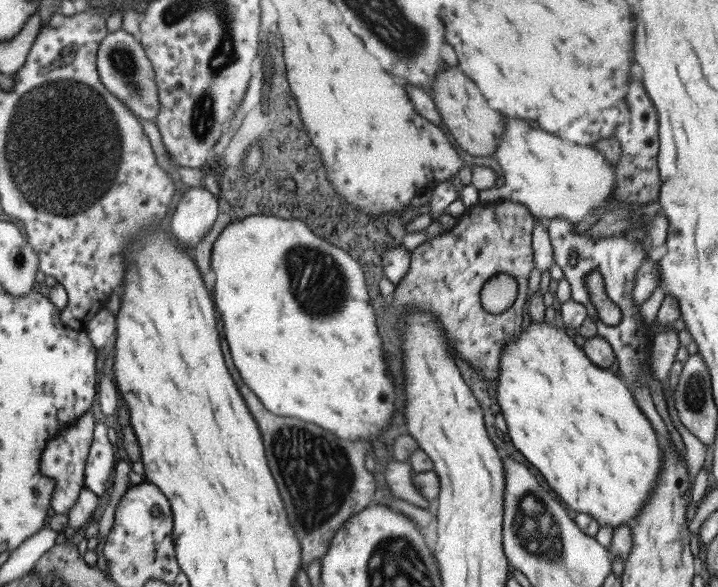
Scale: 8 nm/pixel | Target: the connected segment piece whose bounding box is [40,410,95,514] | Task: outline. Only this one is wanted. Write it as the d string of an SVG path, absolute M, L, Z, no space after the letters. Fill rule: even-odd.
M89 410L78 420L66 424L65 430L61 430L57 436L47 442L42 453L42 458L40 458L41 473L44 476L53 478L56 483L51 496L51 507L56 514L68 514L76 504L82 487L85 486L85 464L93 439L94 427L94 416Z

